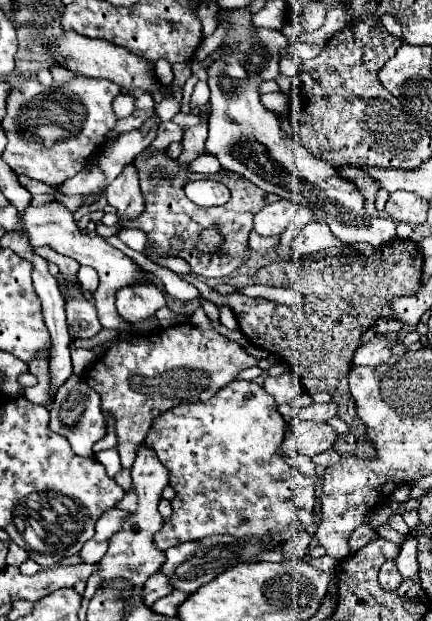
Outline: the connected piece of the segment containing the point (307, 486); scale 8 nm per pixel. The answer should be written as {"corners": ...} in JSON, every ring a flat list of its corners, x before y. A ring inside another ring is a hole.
{"corners":[[231,381,209,401,181,403,153,419,145,445,157,453,161,465,169,471,169,485,177,491,171,501,173,513,153,539,157,549,167,551,187,541,223,533,237,539,257,537,265,543,265,549,275,551,281,543,307,531,315,507,315,463,309,457,281,457,277,449,285,433,289,433,289,423,277,411,273,397,255,381]]}

